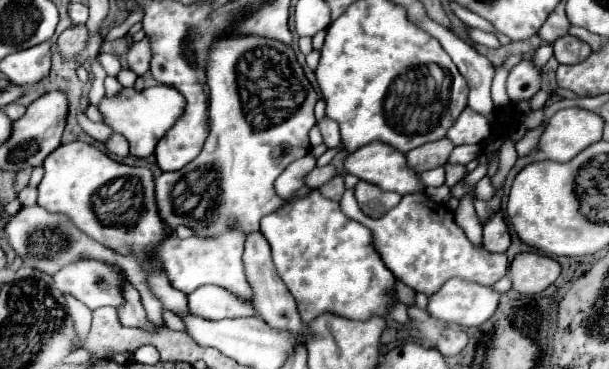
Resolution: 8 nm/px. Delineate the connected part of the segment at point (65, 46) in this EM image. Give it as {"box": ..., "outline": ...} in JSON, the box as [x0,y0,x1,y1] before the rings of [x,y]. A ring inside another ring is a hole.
{"box":[57,25,87,57],"outline":[[[83,25],[63,31],[61,37],[57,39],[57,47],[59,47],[61,55],[65,55],[65,57],[77,55],[85,45],[87,45],[87,27],[83,27]]]}

